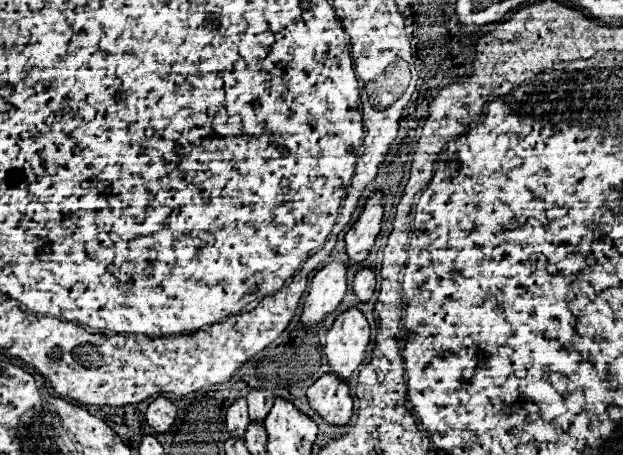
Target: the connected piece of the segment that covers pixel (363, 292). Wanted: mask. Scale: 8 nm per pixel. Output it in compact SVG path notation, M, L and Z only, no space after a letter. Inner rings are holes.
M362 268L356 278L354 278L354 294L358 298L358 302L368 302L374 294L374 286L376 286L376 280L374 280L374 272L370 268Z

